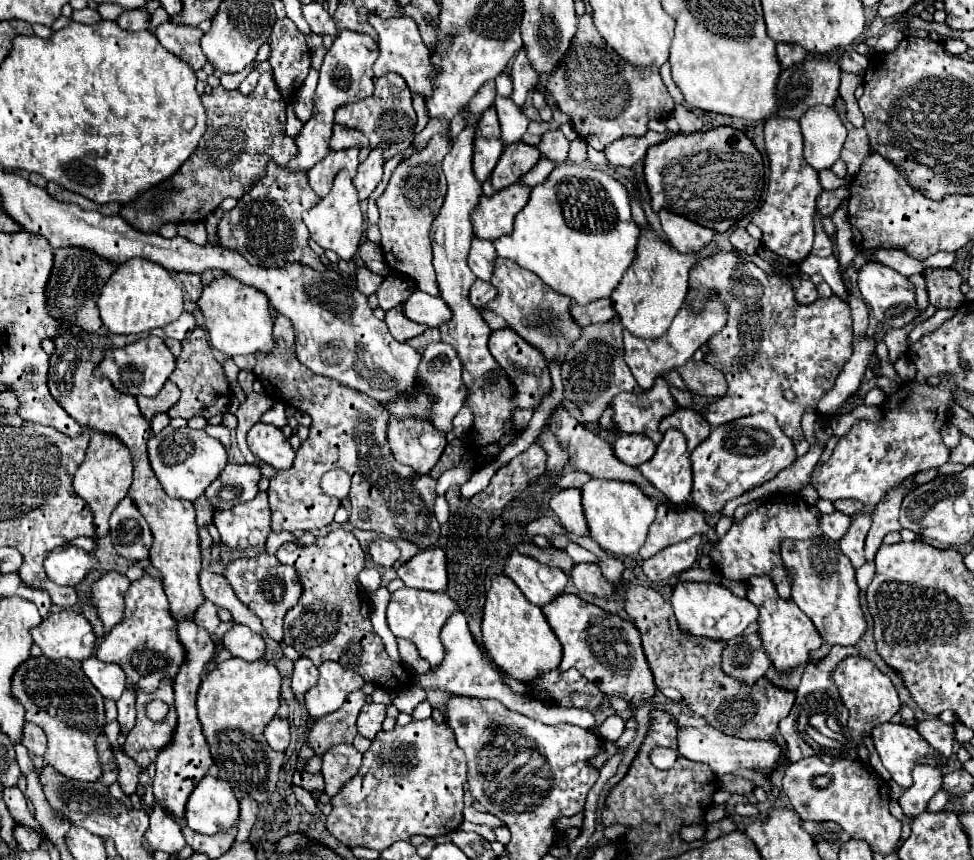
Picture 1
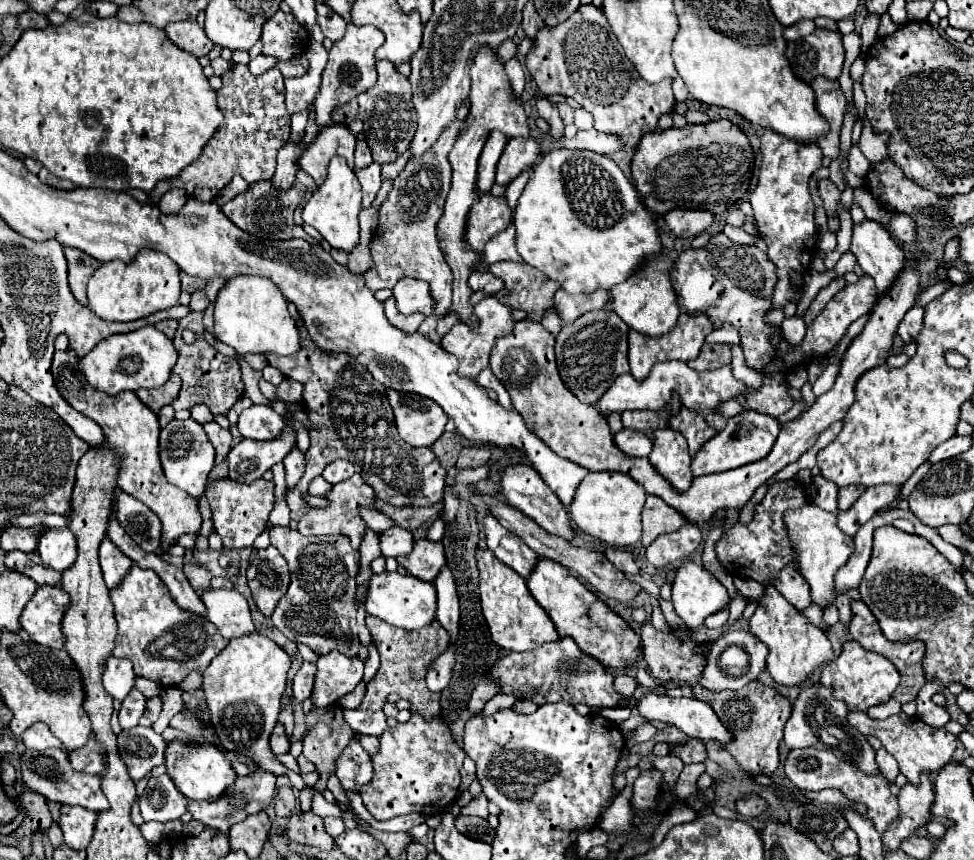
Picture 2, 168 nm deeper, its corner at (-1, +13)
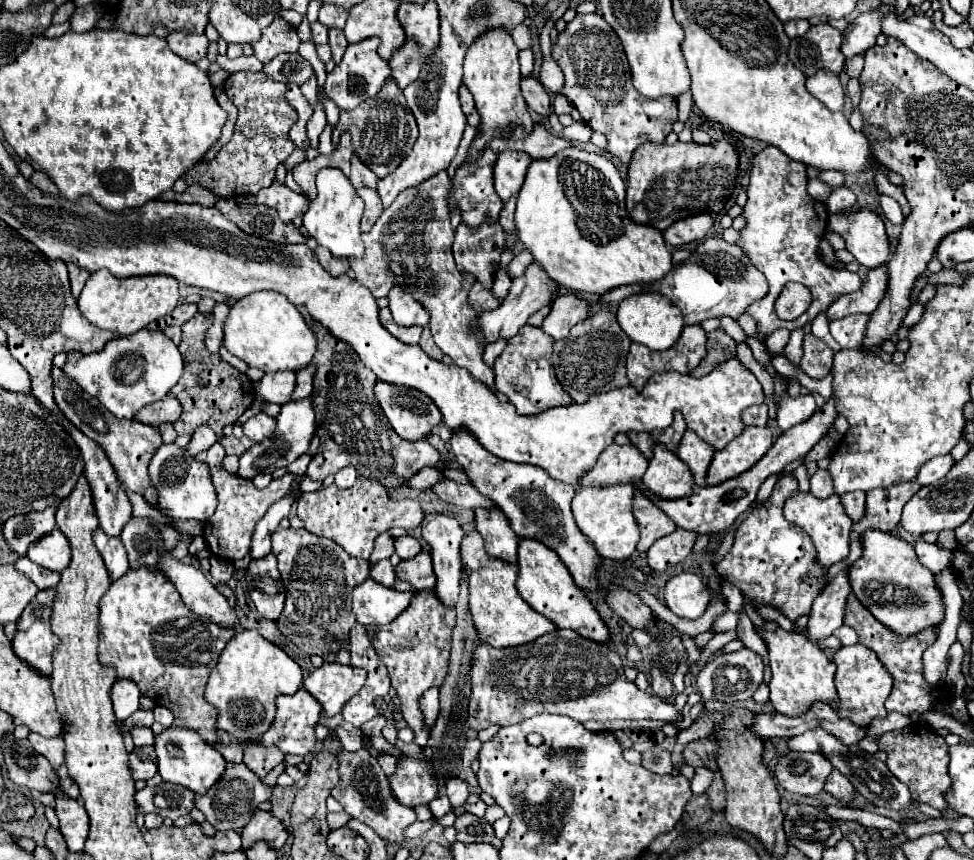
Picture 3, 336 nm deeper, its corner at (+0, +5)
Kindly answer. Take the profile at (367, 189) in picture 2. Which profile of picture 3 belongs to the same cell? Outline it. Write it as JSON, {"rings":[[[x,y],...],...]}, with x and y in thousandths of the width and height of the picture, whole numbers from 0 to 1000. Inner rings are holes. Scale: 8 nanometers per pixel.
{"rings":[[[379,217],[367,220],[367,224],[375,234],[375,245],[373,245],[373,255],[371,255],[371,269],[379,269],[383,264],[383,259],[389,255],[389,250],[393,248],[391,231],[389,231],[387,222],[379,220]]]}

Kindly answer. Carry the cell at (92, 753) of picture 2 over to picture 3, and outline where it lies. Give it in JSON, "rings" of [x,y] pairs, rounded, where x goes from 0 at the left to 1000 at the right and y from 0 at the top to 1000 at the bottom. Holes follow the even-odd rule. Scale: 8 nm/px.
{"rings":[[[63,890],[63,892],[59,894],[59,901],[61,901],[61,915],[65,915],[65,922],[67,922],[69,927],[73,927],[73,929],[79,929],[79,927],[81,927],[81,915],[79,915],[79,910],[71,903],[67,890]]]}

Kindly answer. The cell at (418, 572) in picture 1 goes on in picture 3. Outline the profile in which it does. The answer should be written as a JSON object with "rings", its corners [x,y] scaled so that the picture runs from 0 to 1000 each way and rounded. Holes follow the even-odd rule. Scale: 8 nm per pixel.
{"rings":[[[432,641],[420,652],[412,652],[406,662],[408,671],[412,676],[418,676],[424,680],[428,687],[443,687],[447,683],[447,666],[445,666],[445,655],[443,645]]]}

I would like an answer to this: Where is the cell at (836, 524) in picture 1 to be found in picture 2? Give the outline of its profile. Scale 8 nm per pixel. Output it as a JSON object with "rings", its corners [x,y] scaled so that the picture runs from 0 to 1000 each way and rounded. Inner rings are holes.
{"rings":[[[838,552],[836,564],[838,564],[836,585],[840,590],[846,590],[848,594],[860,594],[860,590],[858,590],[858,585],[860,585],[860,566],[858,566],[858,562],[846,557],[844,552]]]}

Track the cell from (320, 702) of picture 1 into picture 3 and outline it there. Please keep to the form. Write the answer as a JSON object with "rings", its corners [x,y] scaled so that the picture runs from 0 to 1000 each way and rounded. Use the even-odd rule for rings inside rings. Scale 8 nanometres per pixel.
{"rings":[[[332,771],[328,778],[323,778],[313,792],[311,799],[330,817],[332,831],[342,834],[350,827],[352,817],[356,817],[375,794],[375,780],[362,773],[350,773],[350,771]]]}

